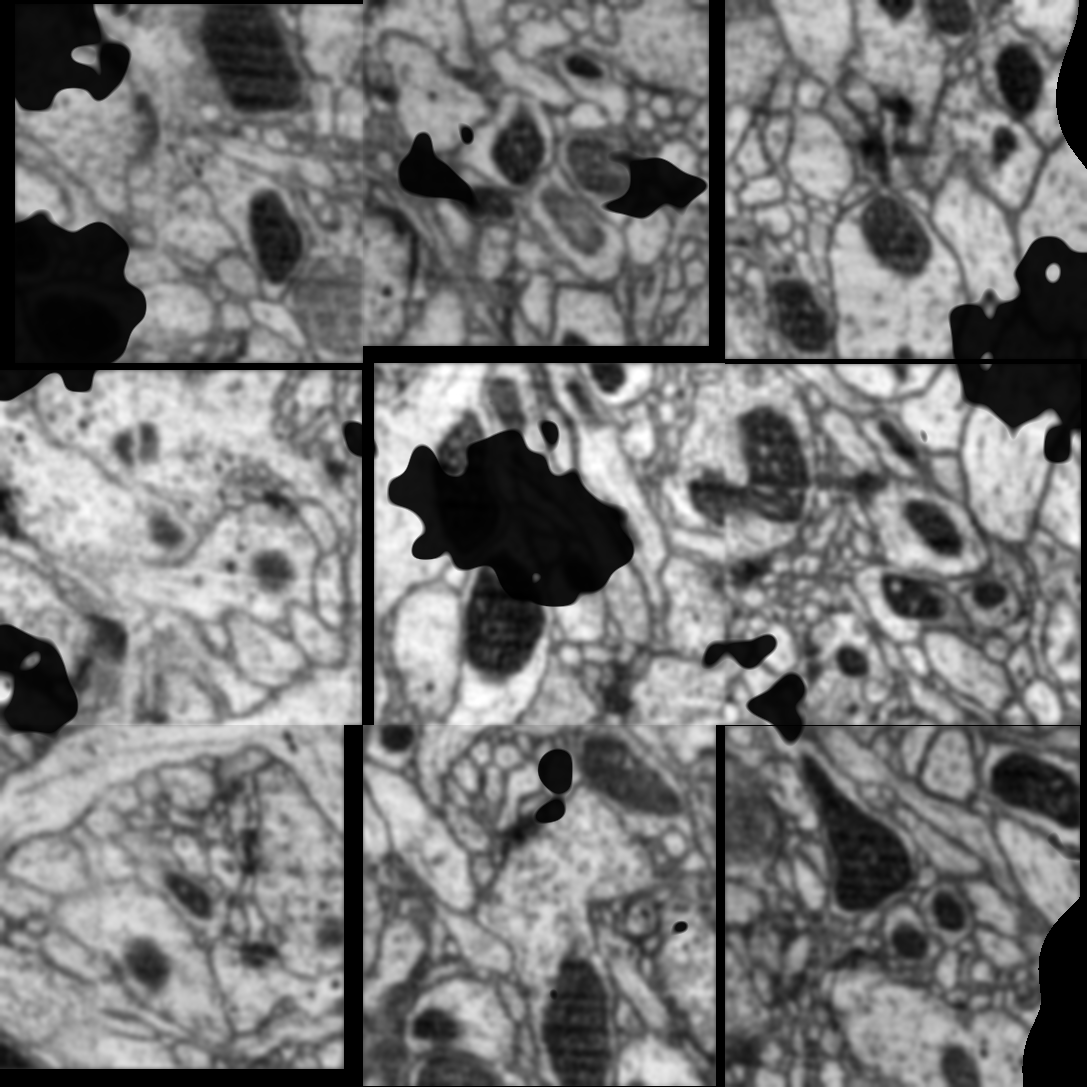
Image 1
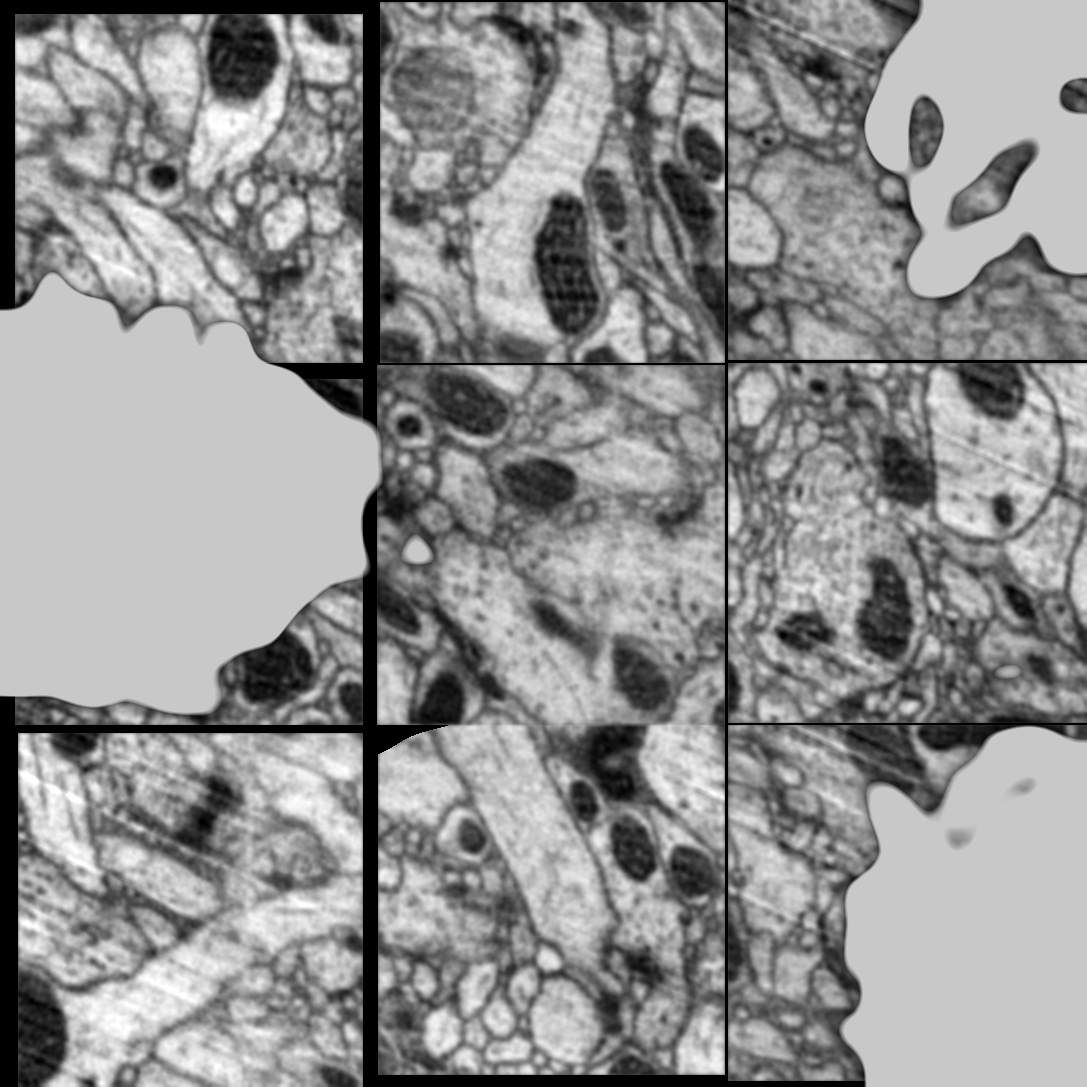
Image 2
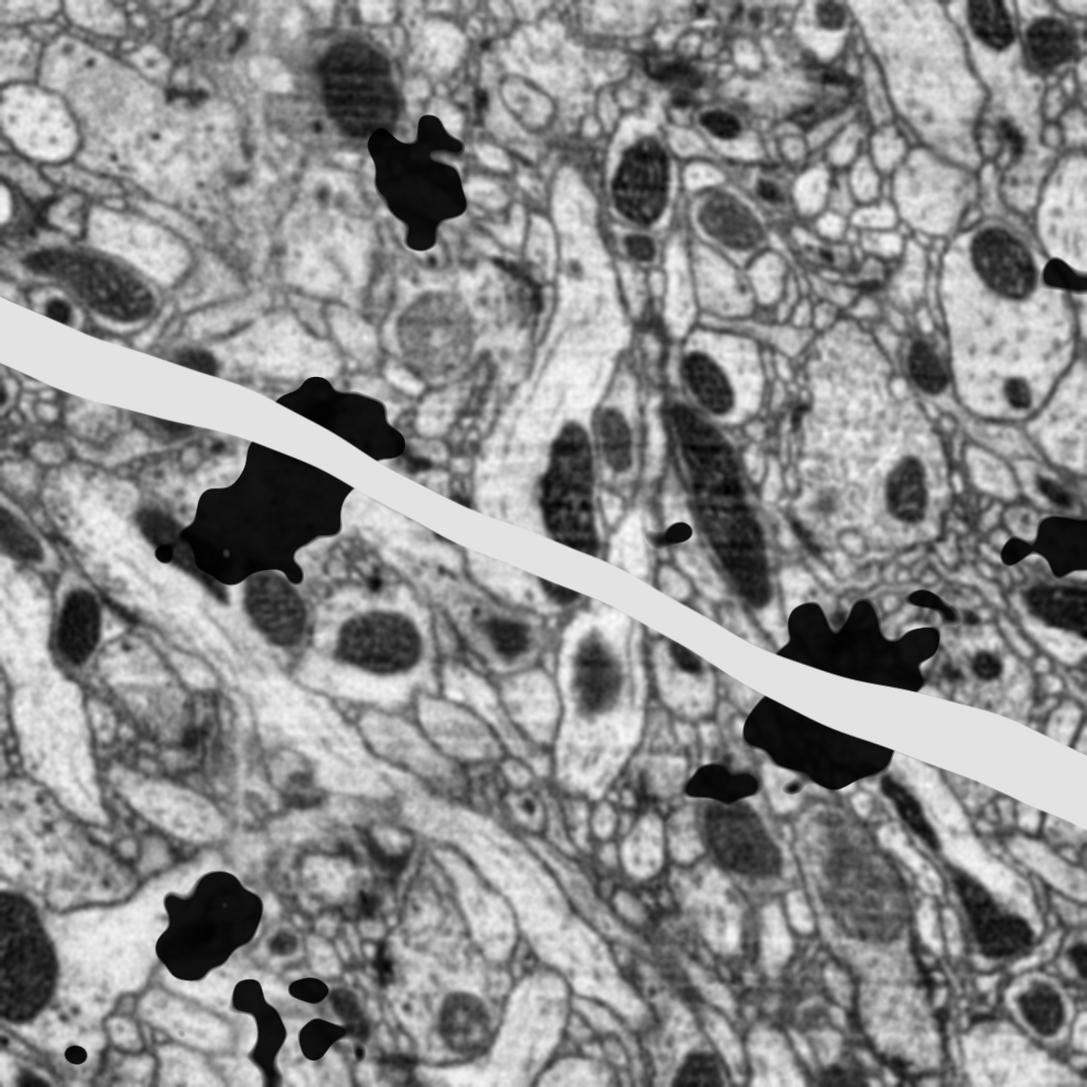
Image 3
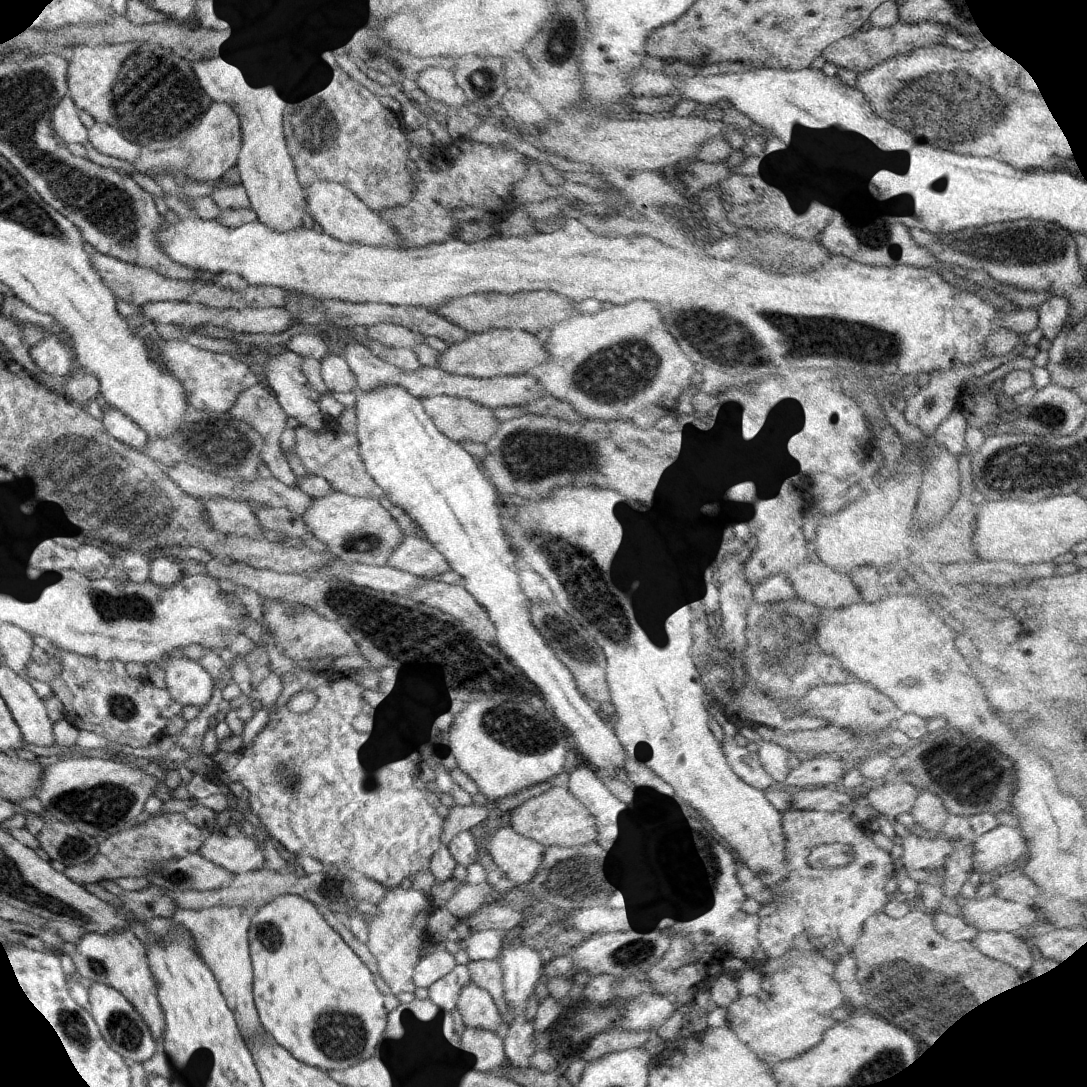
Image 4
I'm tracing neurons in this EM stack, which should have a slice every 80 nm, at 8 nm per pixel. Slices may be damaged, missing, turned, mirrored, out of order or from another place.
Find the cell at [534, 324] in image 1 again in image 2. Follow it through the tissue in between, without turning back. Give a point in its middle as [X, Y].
[665, 98]

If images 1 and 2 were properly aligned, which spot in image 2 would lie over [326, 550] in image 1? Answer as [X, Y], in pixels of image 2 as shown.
[442, 336]

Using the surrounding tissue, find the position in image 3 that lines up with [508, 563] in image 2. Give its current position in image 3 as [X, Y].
[135, 494]

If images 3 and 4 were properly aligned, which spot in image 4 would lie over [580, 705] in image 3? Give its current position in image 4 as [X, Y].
[428, 445]

